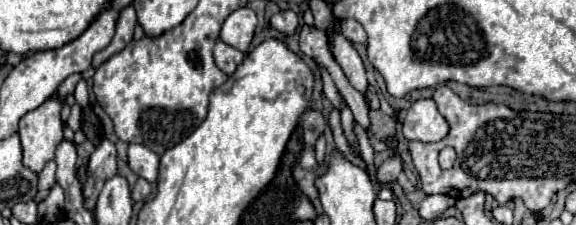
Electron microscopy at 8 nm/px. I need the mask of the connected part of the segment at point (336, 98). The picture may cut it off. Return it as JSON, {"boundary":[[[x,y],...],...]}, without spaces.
{"boundary":[[[318,67],[320,69],[320,73],[322,73],[322,83],[324,83],[324,95],[328,97],[328,101],[336,107],[336,109],[342,109],[342,99],[340,99],[340,95],[338,95],[338,89],[336,89],[336,85],[334,85],[334,81],[332,81],[332,77],[330,77],[330,73],[324,69],[324,67]]]}

